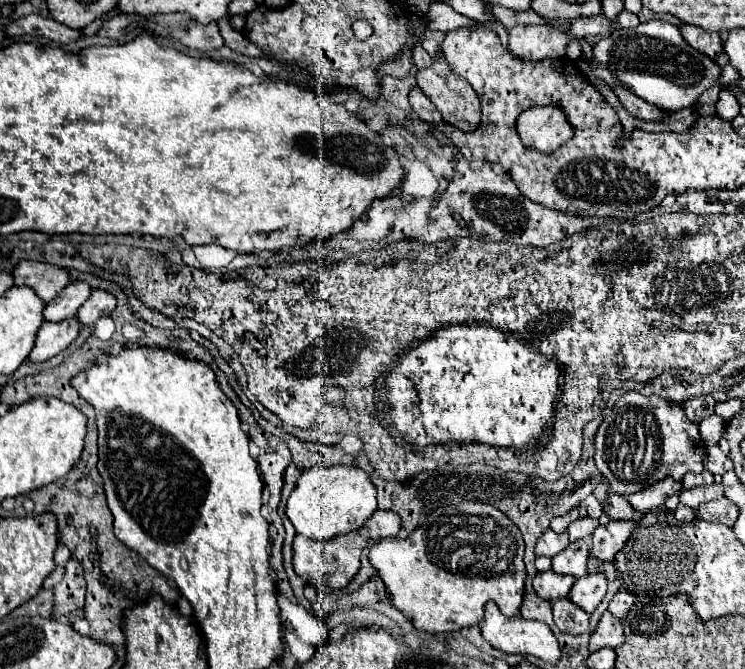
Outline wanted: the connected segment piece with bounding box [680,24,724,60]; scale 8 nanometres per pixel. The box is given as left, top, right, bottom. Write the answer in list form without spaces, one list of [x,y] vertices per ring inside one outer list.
[[[690,24],[682,26],[680,32],[682,32],[684,40],[694,50],[698,50],[700,54],[706,54],[708,58],[714,58],[716,60],[724,52],[722,50],[722,38],[720,38],[718,32],[706,32],[706,30],[702,30],[698,26],[690,26]]]

